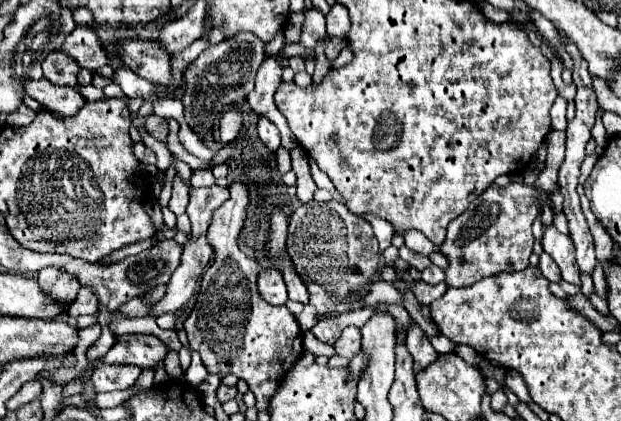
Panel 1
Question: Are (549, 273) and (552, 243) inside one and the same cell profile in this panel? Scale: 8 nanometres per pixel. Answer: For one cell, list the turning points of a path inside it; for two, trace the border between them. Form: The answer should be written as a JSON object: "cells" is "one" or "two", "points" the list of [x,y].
{"cells":"two","points":[[544,252],[551,255],[551,257],[553,257],[553,259],[555,260],[555,263],[557,263],[557,265],[559,266],[562,280]]}

